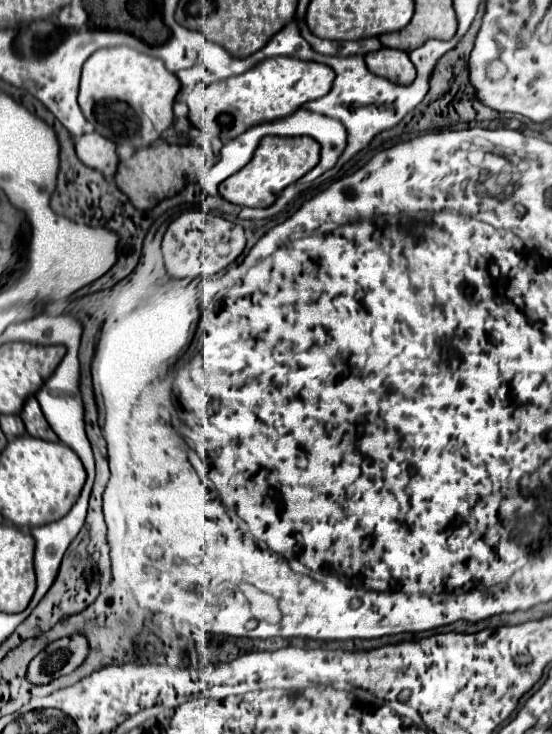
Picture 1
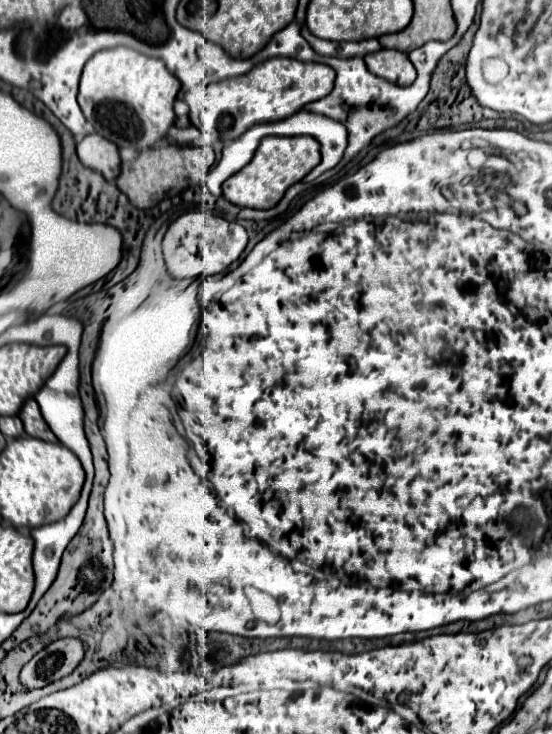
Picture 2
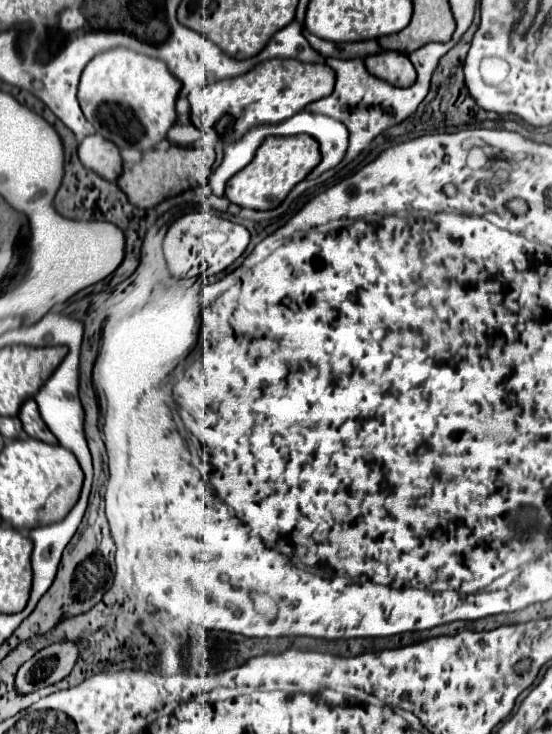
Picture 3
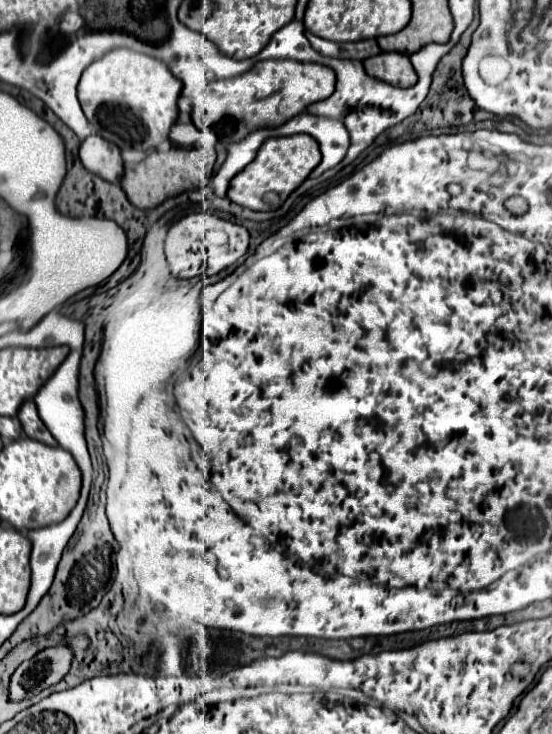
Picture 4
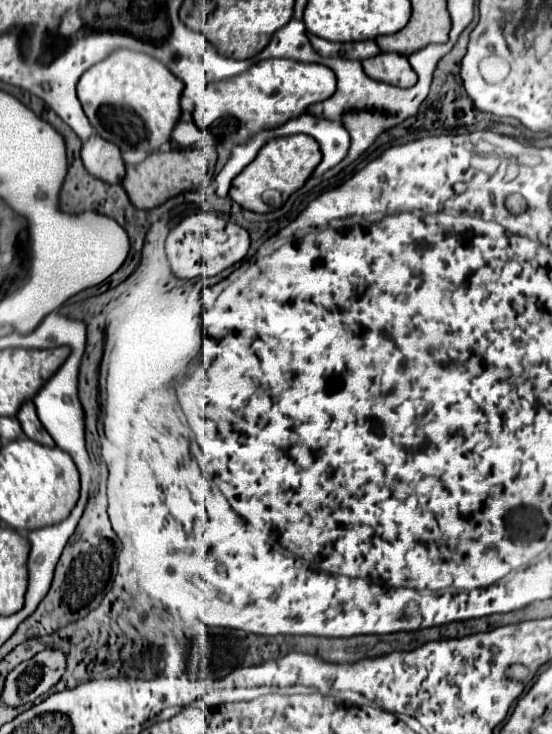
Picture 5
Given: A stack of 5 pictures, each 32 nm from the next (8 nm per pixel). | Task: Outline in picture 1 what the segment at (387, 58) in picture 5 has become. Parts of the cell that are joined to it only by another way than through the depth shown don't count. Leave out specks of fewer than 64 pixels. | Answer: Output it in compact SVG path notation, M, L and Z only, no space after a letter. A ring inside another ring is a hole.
M380 48L366 54L366 66L376 76L382 76L396 84L412 84L416 78L416 68L404 50Z

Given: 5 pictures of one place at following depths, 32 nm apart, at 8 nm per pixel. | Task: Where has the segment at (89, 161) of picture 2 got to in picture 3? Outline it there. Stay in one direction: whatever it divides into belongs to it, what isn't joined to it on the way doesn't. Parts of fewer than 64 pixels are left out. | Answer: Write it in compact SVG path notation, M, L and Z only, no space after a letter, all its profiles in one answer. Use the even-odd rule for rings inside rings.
M100 134L86 136L78 144L78 156L88 170L100 174L108 182L116 182L116 178L122 172L122 160L116 144L104 140Z

